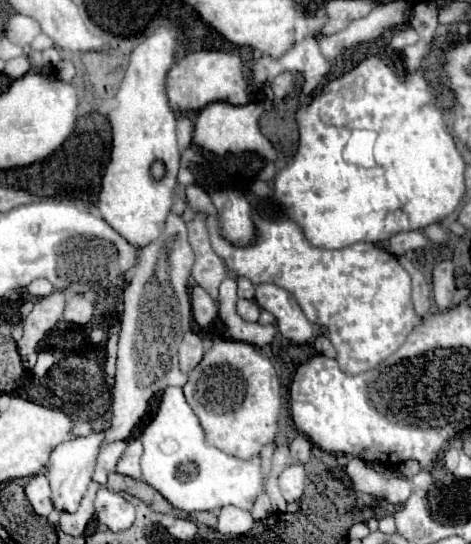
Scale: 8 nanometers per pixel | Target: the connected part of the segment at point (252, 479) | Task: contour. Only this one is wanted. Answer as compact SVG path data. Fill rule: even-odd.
M168 387L162 395L160 409L154 417L154 421L144 429L142 433L142 475L148 485L152 485L172 507L194 513L194 511L220 511L226 505L236 505L250 513L254 507L254 501L264 493L264 473L262 473L262 459L254 455L252 459L236 459L232 455L226 455L224 451L212 447L206 443L204 429L200 427L200 419L196 419L196 413L186 403L180 387Z

